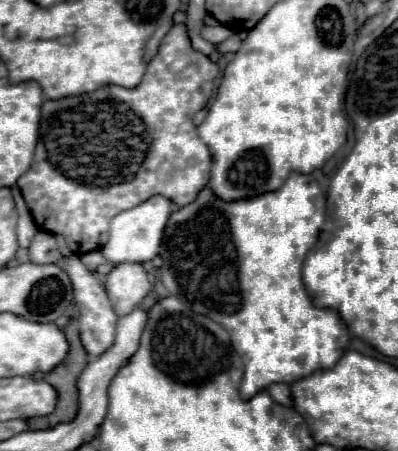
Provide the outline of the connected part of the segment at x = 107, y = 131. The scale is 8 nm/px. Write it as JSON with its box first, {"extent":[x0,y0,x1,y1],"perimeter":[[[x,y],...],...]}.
{"extent":[18,24,218,254],"perimeter":[[[176,24],[164,36],[156,58],[148,64],[142,82],[134,88],[102,86],[94,92],[68,96],[60,100],[46,100],[42,104],[40,136],[32,166],[20,176],[18,186],[34,222],[50,232],[66,238],[66,244],[76,254],[100,250],[108,242],[110,220],[144,202],[152,194],[164,194],[178,206],[196,198],[206,186],[212,168],[208,146],[196,134],[192,118],[198,110],[208,106],[208,92],[214,90],[218,66],[208,56],[192,50],[186,26]]]}

